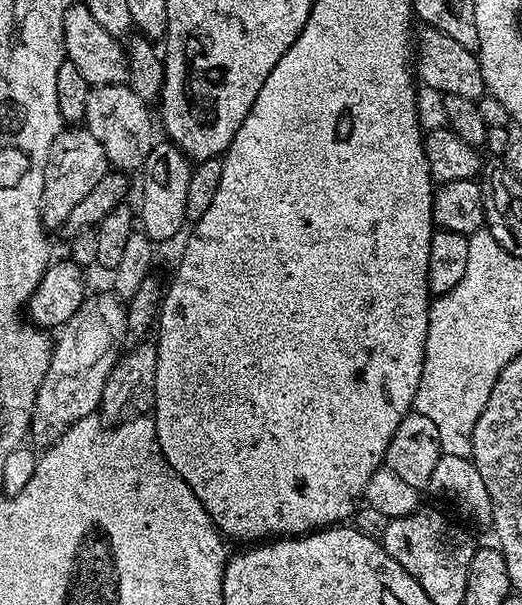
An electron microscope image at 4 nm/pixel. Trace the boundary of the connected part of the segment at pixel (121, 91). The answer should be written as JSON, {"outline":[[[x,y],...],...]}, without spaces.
{"outline":[[[98,85],[90,89],[84,125],[106,151],[108,163],[118,171],[140,171],[157,143],[149,104],[129,85]]]}

